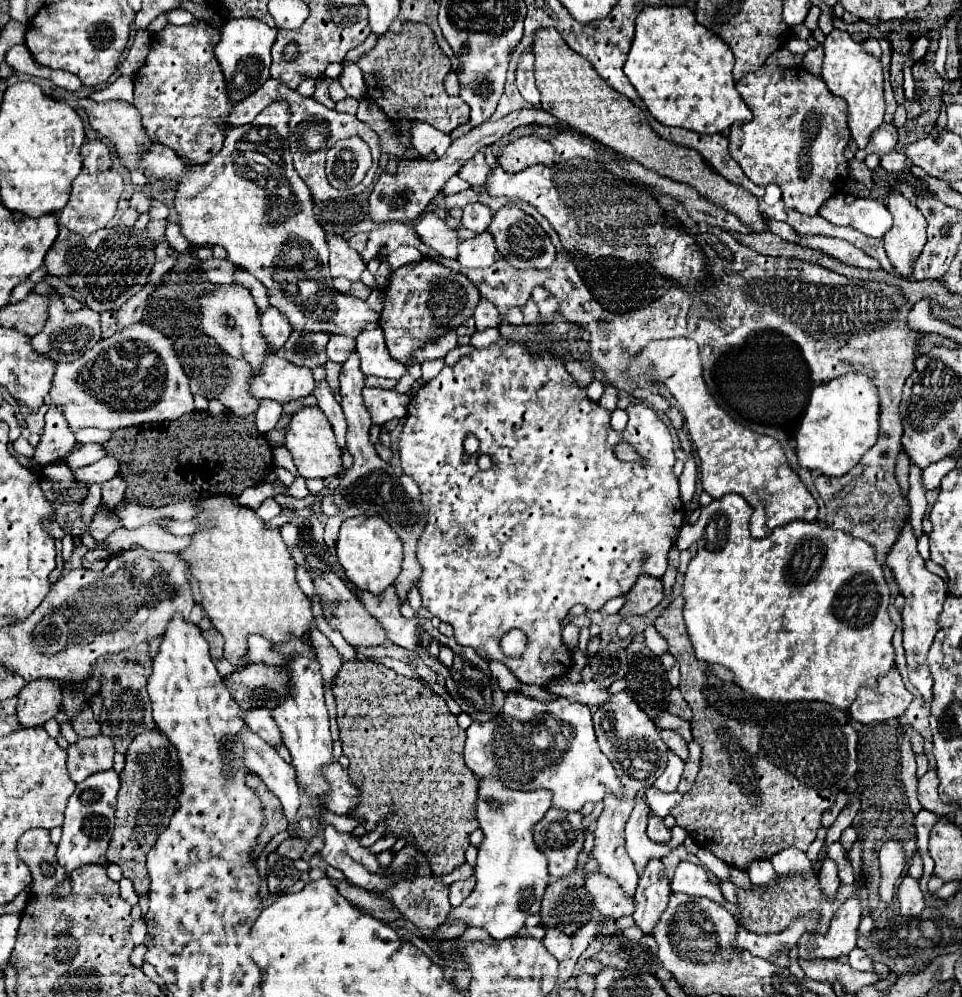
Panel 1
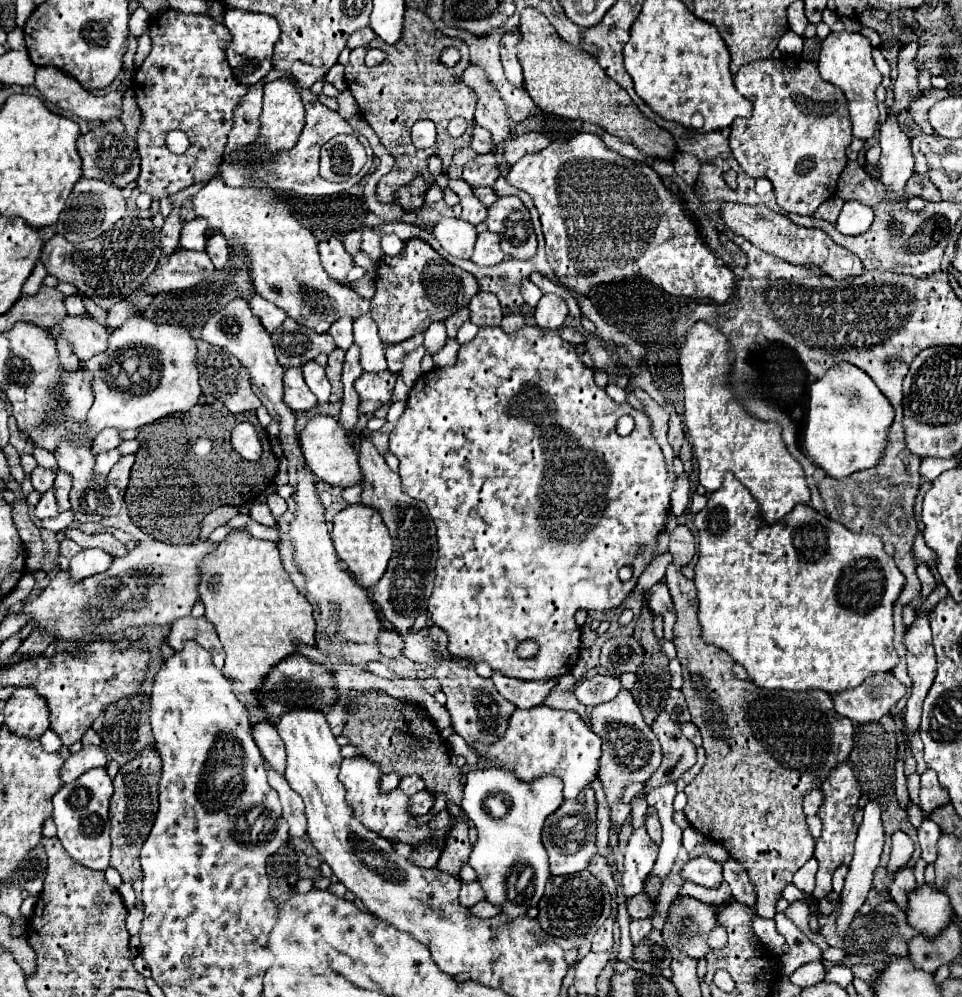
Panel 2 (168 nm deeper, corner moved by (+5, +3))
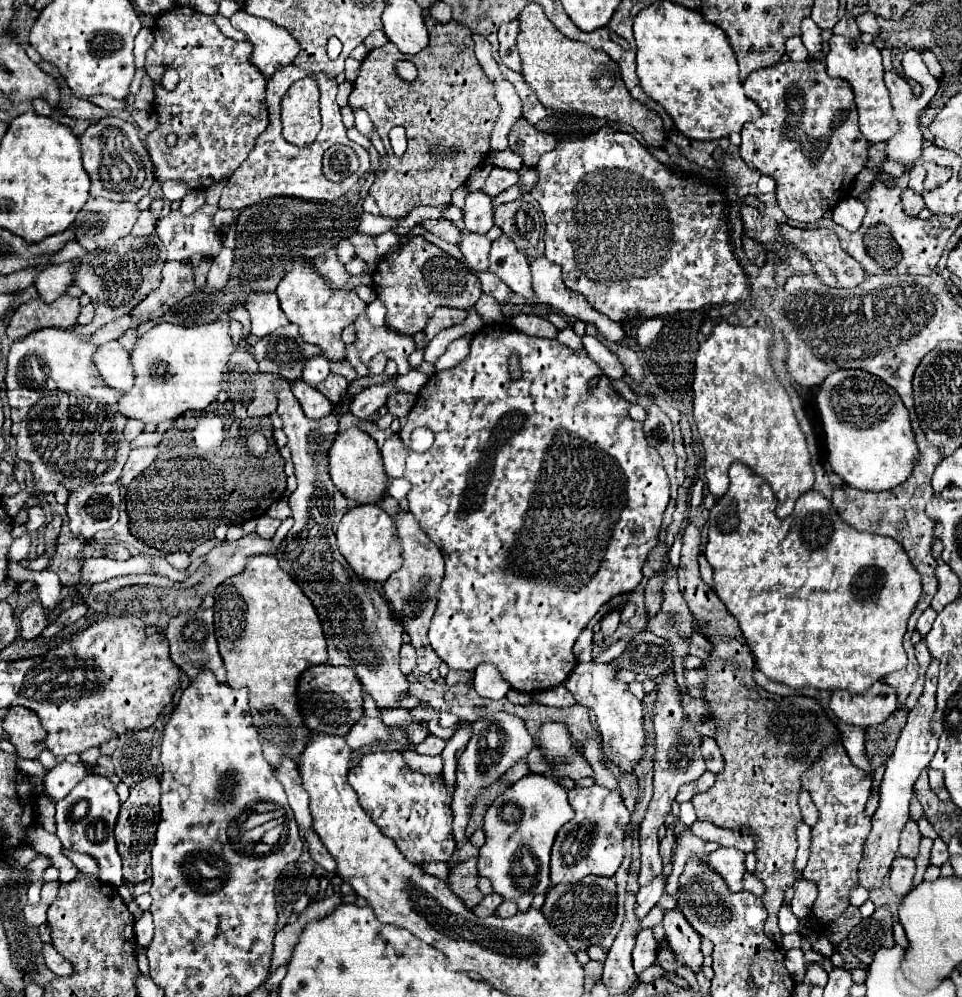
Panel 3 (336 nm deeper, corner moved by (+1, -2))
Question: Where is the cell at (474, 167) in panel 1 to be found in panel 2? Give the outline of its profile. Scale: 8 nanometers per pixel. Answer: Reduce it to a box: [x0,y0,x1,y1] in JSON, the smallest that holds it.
[462,154,500,186]

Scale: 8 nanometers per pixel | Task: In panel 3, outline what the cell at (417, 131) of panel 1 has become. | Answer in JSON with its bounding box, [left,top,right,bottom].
[464,191,494,233]

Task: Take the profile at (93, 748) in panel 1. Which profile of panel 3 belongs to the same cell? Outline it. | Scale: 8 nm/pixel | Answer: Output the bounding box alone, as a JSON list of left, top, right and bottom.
[44,761,96,801]

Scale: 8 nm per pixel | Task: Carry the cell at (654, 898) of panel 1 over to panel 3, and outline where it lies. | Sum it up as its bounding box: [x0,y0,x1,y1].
[632,929,656,975]

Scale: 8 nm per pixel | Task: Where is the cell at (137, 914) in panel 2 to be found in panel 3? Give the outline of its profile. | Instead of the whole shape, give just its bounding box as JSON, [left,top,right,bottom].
[136,913,154,947]

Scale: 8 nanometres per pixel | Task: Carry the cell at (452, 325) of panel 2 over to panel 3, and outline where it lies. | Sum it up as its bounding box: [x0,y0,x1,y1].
[416,307,468,349]

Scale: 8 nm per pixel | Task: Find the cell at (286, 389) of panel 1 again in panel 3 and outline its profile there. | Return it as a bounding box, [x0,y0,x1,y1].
[292,381,334,419]

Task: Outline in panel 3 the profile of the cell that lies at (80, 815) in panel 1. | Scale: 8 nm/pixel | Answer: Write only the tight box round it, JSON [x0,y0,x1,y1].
[56,775,122,885]

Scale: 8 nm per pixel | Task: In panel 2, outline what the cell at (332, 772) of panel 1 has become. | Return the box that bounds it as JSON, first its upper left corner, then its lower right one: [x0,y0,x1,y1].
[338,756,430,844]

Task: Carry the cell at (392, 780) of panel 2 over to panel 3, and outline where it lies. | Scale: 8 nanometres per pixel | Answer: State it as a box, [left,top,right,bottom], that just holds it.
[403,750,444,775]

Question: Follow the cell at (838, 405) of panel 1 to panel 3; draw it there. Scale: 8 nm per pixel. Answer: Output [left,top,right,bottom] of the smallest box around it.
[816,369,920,491]

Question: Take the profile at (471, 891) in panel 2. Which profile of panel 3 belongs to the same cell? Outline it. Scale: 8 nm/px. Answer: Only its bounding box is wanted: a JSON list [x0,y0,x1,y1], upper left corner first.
[474,893,504,917]

